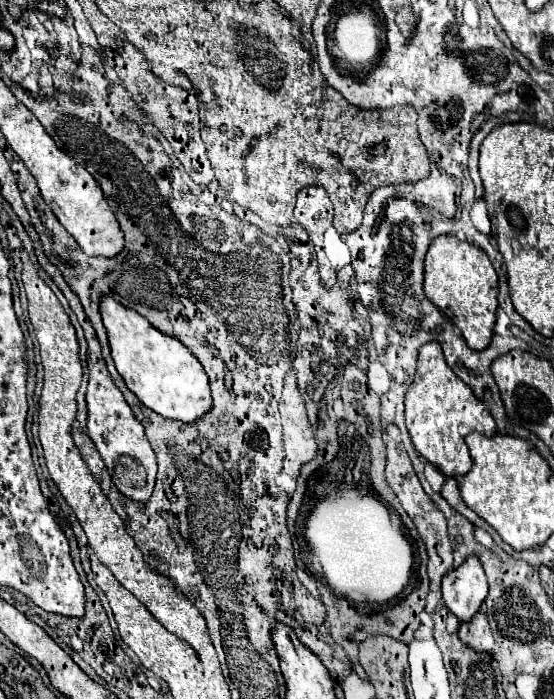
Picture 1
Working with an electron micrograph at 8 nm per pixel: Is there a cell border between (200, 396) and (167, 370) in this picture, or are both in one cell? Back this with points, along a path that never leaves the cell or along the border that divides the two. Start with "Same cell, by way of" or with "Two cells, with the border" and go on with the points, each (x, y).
Same cell, by way of (184, 387)

